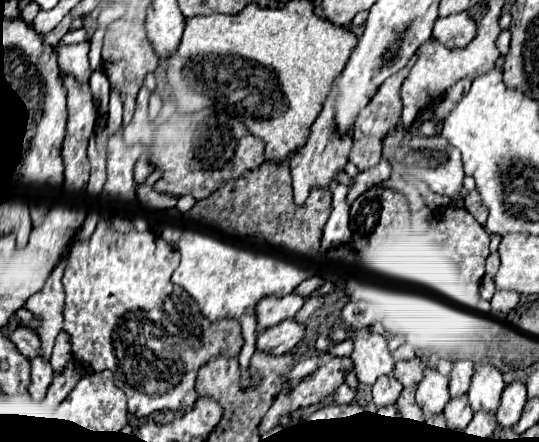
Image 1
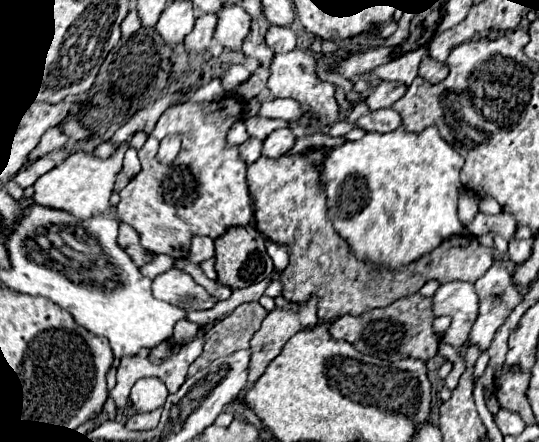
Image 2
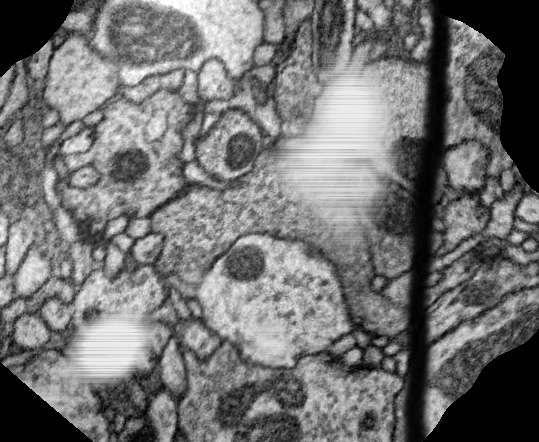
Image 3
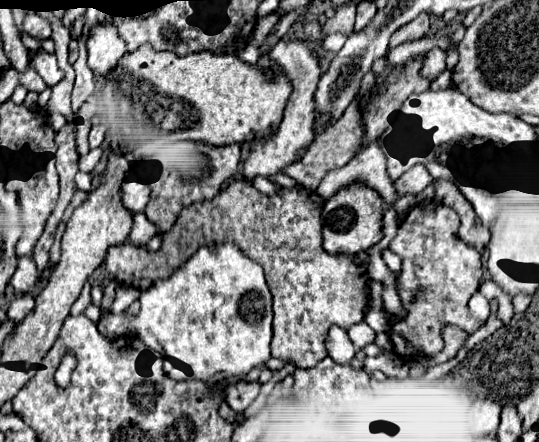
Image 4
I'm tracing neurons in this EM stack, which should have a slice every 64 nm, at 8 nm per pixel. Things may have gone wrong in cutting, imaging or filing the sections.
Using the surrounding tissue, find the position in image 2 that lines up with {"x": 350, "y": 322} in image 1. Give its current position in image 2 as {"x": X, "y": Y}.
{"x": 305, "y": 104}

